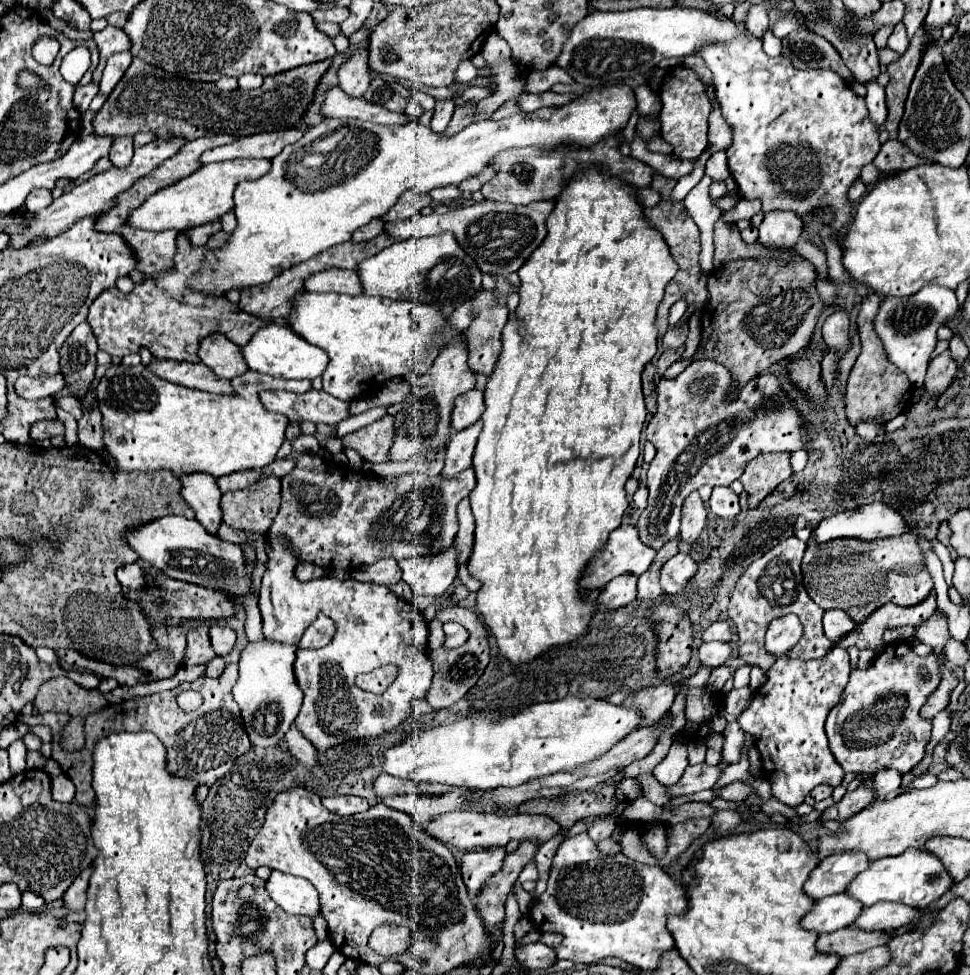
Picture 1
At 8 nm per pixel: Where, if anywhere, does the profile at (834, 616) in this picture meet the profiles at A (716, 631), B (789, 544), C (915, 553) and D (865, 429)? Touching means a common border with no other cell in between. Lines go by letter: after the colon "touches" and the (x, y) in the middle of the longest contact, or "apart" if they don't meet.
A: apart
B: touches (823, 630)
C: touches (846, 613)
D: apart

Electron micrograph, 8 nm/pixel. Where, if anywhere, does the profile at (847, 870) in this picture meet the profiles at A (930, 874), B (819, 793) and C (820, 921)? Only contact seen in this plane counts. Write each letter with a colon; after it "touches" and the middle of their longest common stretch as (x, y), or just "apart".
A: touches (856, 876)
B: apart
C: touches (828, 895)

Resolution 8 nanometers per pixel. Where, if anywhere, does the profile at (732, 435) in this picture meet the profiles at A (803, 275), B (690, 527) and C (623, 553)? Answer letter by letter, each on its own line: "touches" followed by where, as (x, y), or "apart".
A: touches (731, 376)
B: touches (679, 523)
C: touches (642, 541)

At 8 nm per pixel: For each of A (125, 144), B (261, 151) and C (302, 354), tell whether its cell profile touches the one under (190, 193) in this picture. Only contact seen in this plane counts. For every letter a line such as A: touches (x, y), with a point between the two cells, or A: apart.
A: apart
B: touches (236, 158)
C: apart

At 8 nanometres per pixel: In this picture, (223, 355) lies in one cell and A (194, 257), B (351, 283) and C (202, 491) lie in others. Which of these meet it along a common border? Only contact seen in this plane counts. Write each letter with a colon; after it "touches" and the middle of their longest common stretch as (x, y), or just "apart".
A: touches (211, 334)
B: apart
C: apart

